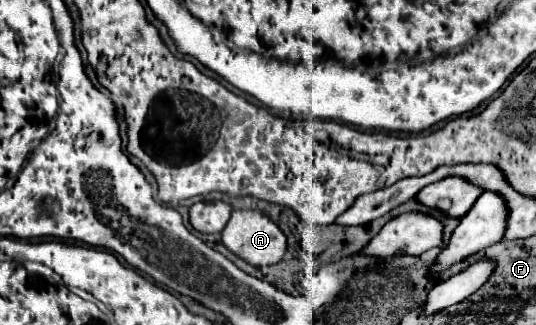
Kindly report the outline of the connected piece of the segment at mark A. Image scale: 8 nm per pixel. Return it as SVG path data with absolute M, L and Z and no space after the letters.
M234 210L226 228L222 230L222 244L252 266L270 266L286 254L286 236L282 230L258 210Z

